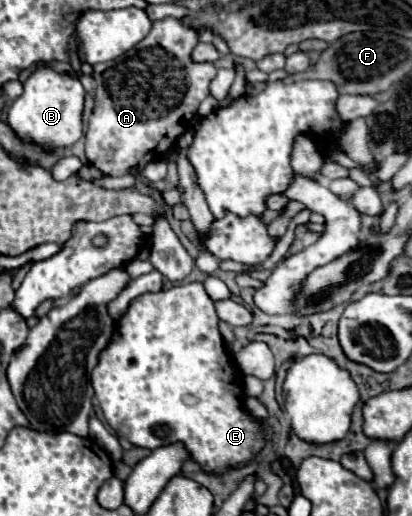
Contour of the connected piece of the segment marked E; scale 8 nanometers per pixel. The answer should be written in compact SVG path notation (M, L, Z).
M201 282L139 296L115 326L117 330L109 346L101 352L91 382L105 418L119 438L149 450L185 442L191 456L201 462L203 470L213 474L221 474L229 466L251 460L251 456L263 448L265 426L255 422L241 406L243 386L237 380L237 364L225 350L213 300L207 296Z

